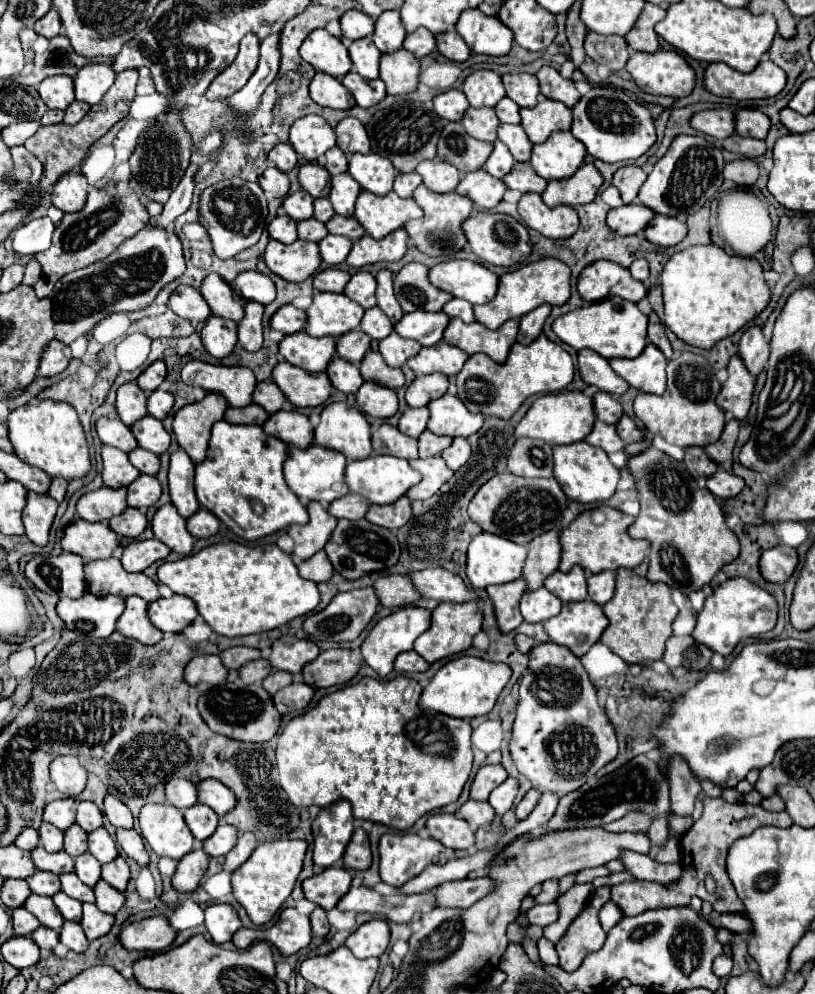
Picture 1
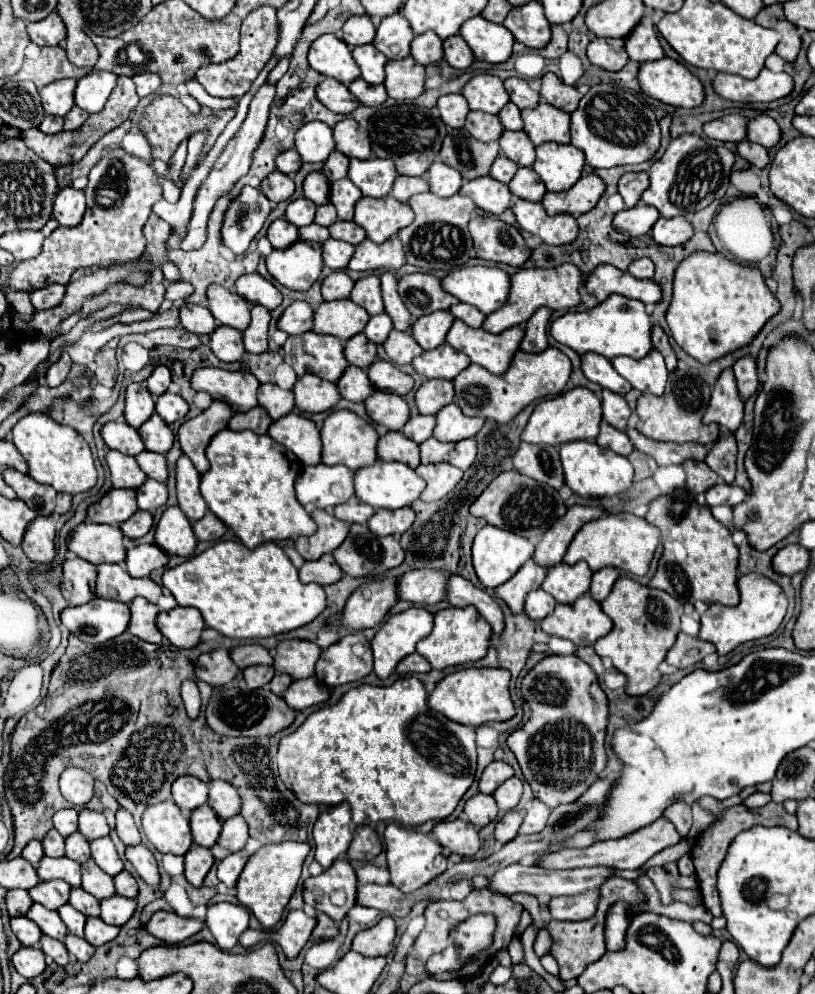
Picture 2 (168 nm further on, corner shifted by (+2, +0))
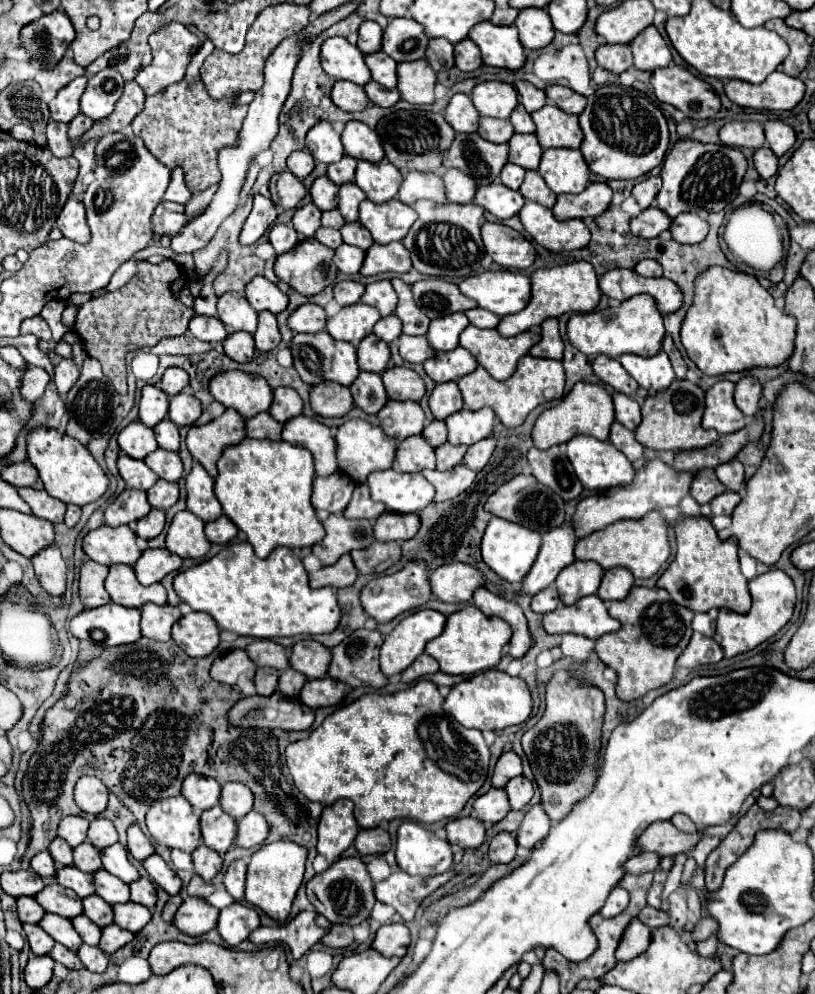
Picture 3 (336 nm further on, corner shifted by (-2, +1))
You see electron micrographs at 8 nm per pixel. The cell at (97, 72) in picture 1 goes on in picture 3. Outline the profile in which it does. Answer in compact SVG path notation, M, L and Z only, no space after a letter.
M113 68L89 76L87 90L81 96L81 112L91 120L107 118L123 94L123 84L121 74Z

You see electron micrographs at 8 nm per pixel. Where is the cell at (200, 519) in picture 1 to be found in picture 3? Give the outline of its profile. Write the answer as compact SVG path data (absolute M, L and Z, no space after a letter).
M219 516L217 520L205 524L207 538L217 544L229 544L237 536L237 532L239 532L239 528L227 516Z

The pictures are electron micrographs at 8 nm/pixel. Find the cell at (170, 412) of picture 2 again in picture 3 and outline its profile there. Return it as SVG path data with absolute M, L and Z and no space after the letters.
M181 392L171 398L169 418L177 426L191 426L197 422L199 416L201 416L201 402L193 394Z

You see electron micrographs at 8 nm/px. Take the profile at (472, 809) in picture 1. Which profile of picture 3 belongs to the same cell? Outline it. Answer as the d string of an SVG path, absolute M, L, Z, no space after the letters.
M491 788L487 794L479 796L473 804L473 816L477 816L483 822L499 822L507 816L509 812L509 800L507 792L501 788Z

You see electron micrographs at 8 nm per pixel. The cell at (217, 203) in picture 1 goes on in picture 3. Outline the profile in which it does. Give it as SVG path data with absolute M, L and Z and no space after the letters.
M257 194L253 198L253 210L251 210L251 214L249 214L243 230L241 230L239 242L247 244L247 246L255 244L265 234L265 230L273 226L273 222L275 222L277 216L279 216L277 206L269 198Z

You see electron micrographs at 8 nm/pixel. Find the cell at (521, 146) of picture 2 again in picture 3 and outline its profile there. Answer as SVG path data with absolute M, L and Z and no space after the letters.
M513 134L509 140L509 162L525 170L537 170L541 162L541 146L535 134Z

